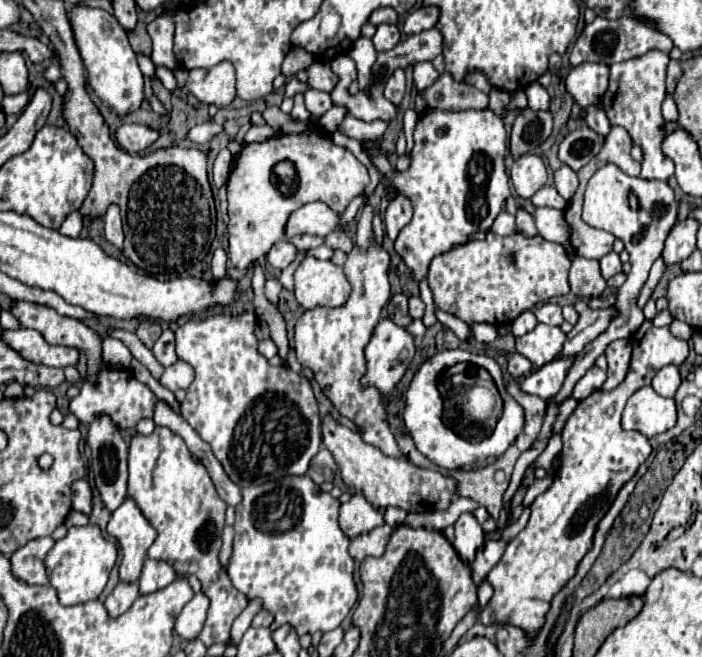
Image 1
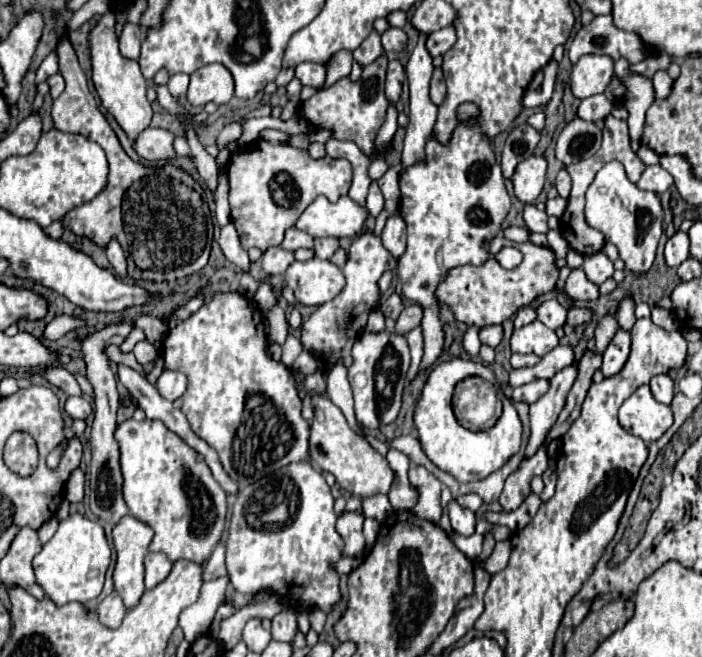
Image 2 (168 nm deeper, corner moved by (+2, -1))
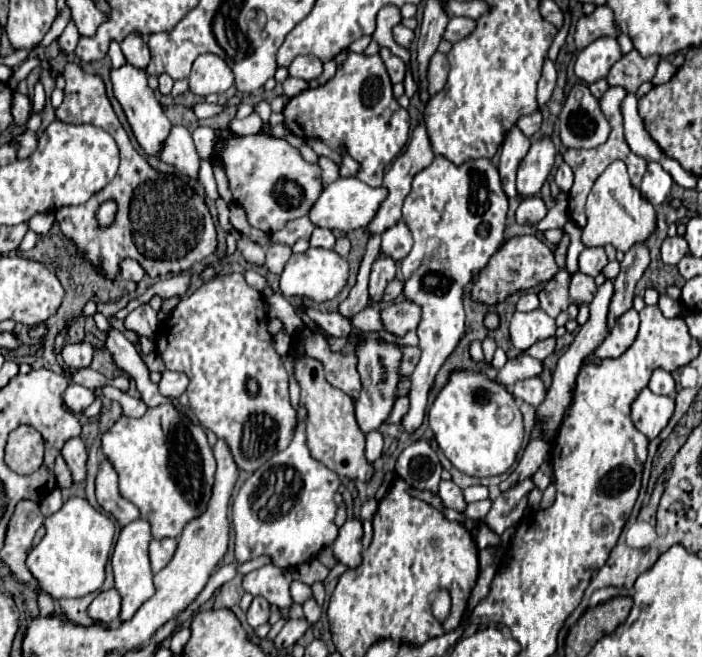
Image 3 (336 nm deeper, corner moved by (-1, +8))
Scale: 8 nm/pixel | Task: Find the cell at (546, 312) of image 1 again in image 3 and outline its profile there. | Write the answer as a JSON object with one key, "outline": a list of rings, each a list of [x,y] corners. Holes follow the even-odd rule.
{"outline":[[[559,271],[541,291],[539,291],[539,301],[541,301],[541,309],[549,315],[549,317],[557,317],[561,311],[565,311],[569,307],[569,273],[567,271]]]}

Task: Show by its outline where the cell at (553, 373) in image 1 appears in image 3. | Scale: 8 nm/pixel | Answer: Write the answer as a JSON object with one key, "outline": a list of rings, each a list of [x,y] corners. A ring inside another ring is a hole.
{"outline":[[[531,377],[531,379],[523,379],[523,381],[515,383],[513,395],[531,403],[533,407],[539,407],[547,395],[547,389],[545,389],[541,377]]]}

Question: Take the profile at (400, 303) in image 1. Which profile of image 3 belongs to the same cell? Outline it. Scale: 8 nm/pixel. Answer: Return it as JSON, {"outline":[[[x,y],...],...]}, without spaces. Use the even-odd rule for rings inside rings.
{"outline":[[[393,279],[393,281],[387,285],[387,289],[385,289],[383,301],[385,301],[385,303],[391,303],[391,301],[395,301],[395,299],[401,295],[401,291],[403,291],[403,283],[401,283],[399,279]]]}

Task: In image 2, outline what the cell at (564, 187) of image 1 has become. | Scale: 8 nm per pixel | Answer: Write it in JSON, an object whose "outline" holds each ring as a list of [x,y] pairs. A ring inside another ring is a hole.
{"outline":[[[560,170],[558,172],[558,176],[556,176],[556,190],[558,190],[558,194],[562,196],[562,198],[568,198],[568,194],[570,194],[570,176],[568,176],[568,172],[566,170]]]}

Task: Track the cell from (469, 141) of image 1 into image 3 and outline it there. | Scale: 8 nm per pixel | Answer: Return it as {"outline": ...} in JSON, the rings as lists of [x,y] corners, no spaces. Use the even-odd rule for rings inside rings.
{"outline":[[[437,155],[429,167],[413,177],[411,193],[403,205],[403,221],[411,229],[415,243],[403,259],[401,271],[405,277],[403,293],[423,307],[423,315],[417,329],[421,359],[411,375],[411,407],[401,421],[405,431],[413,431],[423,423],[433,377],[465,331],[463,287],[503,243],[507,207],[509,199],[501,187],[499,171],[485,157],[455,165],[443,155]]]}

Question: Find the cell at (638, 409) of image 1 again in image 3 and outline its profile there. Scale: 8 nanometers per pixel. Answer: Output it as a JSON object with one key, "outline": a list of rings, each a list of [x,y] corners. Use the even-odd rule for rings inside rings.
{"outline":[[[645,387],[631,403],[631,419],[635,427],[643,435],[647,435],[647,439],[655,439],[667,427],[673,409],[675,409],[673,397],[657,395],[649,387]]]}

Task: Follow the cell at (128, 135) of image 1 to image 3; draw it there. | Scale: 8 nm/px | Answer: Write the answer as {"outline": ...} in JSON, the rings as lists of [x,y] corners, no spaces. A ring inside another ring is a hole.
{"outline":[[[173,125],[169,137],[163,141],[159,159],[177,167],[181,173],[185,173],[189,177],[197,177],[199,155],[195,151],[191,133],[183,125]]]}

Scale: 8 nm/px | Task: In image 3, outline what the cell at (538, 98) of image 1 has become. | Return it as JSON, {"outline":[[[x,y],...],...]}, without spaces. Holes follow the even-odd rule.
{"outline":[[[535,111],[535,113],[531,113],[531,115],[523,117],[523,119],[519,119],[517,127],[519,127],[527,137],[531,137],[531,135],[541,127],[541,113]]]}

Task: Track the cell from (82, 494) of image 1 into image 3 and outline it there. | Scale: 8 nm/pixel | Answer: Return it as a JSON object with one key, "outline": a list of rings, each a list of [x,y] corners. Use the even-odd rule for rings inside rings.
{"outline":[[[79,437],[75,439],[69,439],[61,451],[65,463],[69,465],[71,473],[73,473],[73,483],[81,483],[87,475],[87,469],[85,469],[85,463],[87,463],[87,451],[85,451],[85,445]]]}

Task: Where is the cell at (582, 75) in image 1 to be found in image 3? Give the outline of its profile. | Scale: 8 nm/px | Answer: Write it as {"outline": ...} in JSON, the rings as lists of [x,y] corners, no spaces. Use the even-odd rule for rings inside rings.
{"outline":[[[601,37],[577,55],[575,75],[585,83],[595,83],[599,79],[605,79],[613,63],[617,63],[619,59],[621,59],[621,49],[617,39]]]}

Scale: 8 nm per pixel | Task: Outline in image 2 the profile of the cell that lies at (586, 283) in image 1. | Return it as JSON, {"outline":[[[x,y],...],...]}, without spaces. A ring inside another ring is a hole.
{"outline":[[[574,268],[574,270],[570,272],[570,276],[568,276],[568,280],[566,280],[566,286],[564,286],[564,292],[566,292],[570,298],[578,300],[578,302],[588,302],[588,300],[596,300],[596,298],[598,298],[598,286],[592,284],[592,282],[584,276],[582,268]]]}

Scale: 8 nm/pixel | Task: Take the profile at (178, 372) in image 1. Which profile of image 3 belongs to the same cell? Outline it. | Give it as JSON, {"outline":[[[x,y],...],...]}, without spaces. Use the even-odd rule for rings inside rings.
{"outline":[[[163,371],[163,377],[159,381],[159,391],[165,397],[179,397],[189,385],[189,377],[185,373],[177,371]]]}

